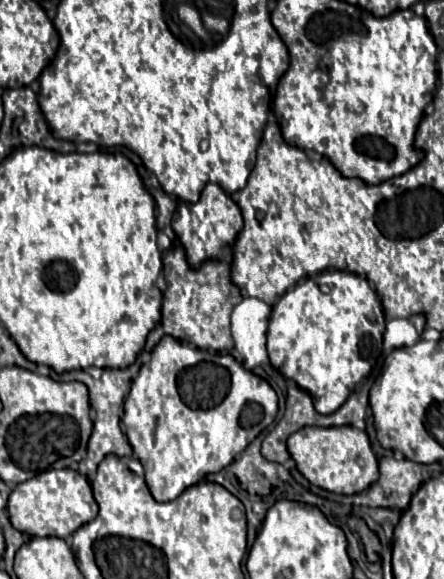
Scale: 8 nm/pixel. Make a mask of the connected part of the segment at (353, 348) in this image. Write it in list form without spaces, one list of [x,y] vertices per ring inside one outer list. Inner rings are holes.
[[[326,271],[326,275],[308,277],[306,281],[298,283],[278,299],[278,303],[272,309],[268,325],[268,357],[274,369],[278,369],[284,377],[296,381],[304,391],[312,395],[318,413],[328,415],[334,413],[354,391],[356,383],[372,371],[374,365],[372,351],[382,349],[384,329],[386,329],[384,311],[376,291],[368,285],[368,281],[348,271]]]

